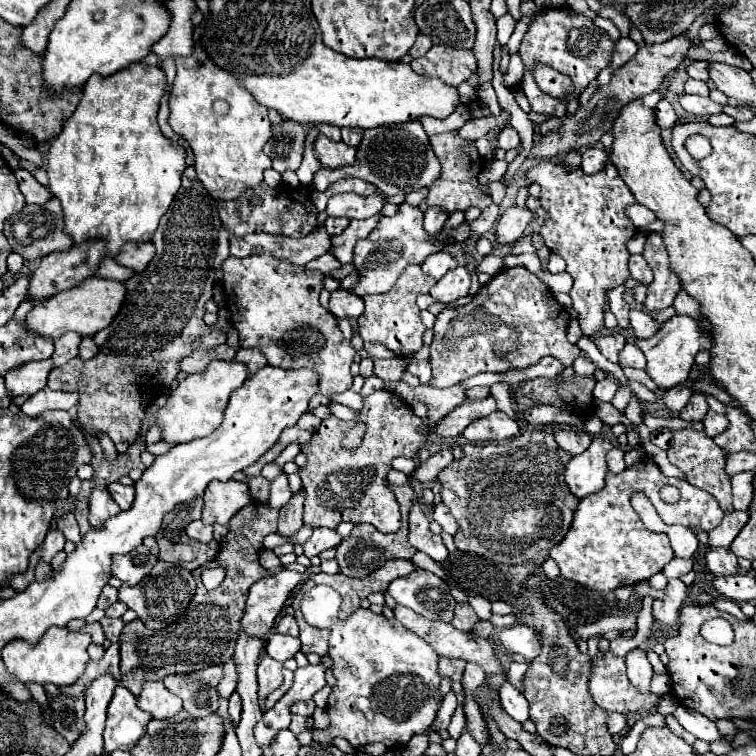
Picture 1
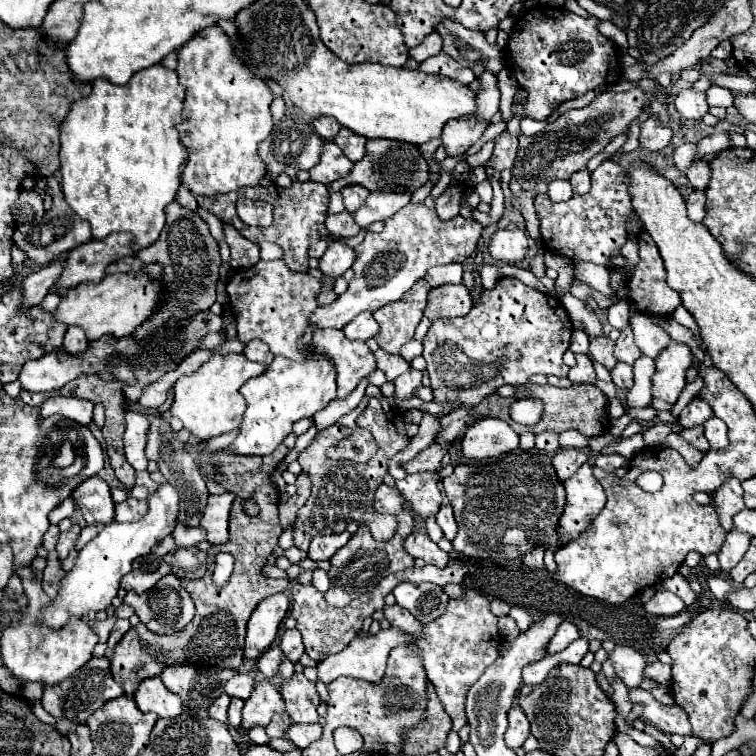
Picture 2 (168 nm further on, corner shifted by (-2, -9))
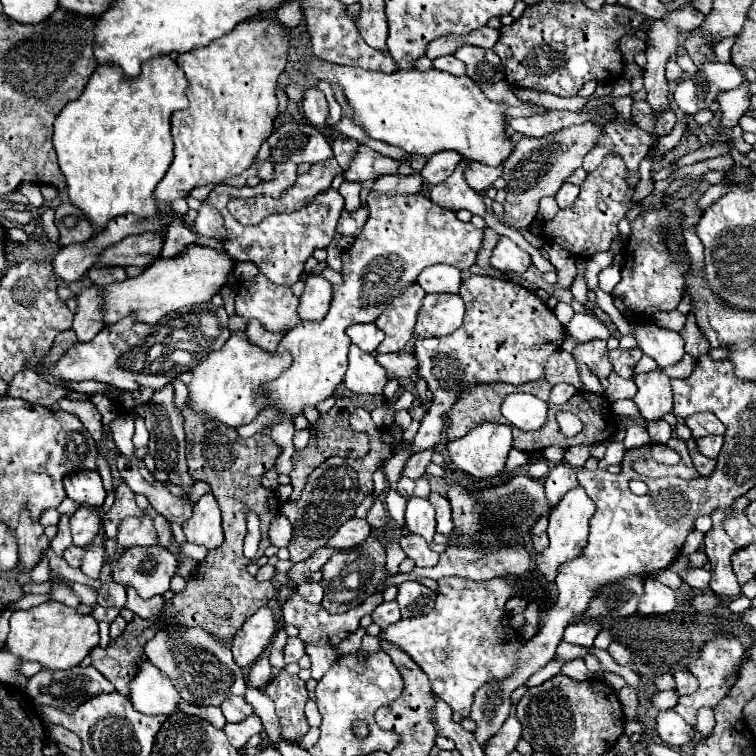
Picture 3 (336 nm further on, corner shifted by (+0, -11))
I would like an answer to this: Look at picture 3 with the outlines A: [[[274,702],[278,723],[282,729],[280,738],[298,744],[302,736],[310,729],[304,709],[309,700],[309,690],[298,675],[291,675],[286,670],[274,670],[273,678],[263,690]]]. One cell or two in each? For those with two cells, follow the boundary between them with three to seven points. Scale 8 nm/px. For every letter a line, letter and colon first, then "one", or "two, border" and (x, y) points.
A: one

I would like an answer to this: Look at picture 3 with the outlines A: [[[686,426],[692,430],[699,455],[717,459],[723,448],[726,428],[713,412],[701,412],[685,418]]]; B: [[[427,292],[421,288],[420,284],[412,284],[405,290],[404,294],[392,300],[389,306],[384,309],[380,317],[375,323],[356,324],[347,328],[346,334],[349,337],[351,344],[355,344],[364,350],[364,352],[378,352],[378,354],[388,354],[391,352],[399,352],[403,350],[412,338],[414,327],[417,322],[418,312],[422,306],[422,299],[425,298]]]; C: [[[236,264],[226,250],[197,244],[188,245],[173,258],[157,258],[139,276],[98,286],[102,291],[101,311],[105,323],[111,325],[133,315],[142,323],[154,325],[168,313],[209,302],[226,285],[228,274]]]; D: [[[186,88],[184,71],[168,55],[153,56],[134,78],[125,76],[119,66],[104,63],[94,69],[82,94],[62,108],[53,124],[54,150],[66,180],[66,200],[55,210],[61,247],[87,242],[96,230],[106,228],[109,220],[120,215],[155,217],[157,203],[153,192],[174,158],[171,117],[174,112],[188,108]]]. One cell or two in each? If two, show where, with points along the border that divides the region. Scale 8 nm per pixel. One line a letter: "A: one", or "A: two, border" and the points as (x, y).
A: two, border (723, 436), (721, 434), (708, 434), (695, 439)
B: two, border (375, 323), (384, 334), (376, 349)
C: one
D: two, border (66, 200), (68, 199), (85, 216), (95, 230)

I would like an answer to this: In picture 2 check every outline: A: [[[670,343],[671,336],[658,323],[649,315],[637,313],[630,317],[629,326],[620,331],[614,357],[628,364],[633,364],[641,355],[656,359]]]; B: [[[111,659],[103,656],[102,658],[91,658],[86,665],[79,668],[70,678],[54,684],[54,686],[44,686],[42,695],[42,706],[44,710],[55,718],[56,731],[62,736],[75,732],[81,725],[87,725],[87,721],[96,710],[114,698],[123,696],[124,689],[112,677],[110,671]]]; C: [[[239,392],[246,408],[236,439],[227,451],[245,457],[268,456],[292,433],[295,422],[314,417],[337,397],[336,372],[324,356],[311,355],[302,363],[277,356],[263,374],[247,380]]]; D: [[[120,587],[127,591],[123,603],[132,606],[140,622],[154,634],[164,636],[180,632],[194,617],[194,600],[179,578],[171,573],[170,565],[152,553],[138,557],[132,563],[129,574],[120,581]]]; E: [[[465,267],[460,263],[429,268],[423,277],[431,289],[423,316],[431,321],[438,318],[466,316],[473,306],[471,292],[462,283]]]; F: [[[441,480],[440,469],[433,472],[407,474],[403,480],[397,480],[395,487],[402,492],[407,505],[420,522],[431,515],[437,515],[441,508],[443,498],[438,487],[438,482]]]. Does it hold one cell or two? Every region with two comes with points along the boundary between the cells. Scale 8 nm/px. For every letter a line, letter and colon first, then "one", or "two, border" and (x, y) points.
A: two, border (629, 324), (633, 341), (642, 354)
B: one
C: one
D: two, border (170, 573), (166, 573), (154, 585), (140, 593), (134, 591), (127, 592)
E: two, border (461, 283), (445, 283), (431, 288)
F: one

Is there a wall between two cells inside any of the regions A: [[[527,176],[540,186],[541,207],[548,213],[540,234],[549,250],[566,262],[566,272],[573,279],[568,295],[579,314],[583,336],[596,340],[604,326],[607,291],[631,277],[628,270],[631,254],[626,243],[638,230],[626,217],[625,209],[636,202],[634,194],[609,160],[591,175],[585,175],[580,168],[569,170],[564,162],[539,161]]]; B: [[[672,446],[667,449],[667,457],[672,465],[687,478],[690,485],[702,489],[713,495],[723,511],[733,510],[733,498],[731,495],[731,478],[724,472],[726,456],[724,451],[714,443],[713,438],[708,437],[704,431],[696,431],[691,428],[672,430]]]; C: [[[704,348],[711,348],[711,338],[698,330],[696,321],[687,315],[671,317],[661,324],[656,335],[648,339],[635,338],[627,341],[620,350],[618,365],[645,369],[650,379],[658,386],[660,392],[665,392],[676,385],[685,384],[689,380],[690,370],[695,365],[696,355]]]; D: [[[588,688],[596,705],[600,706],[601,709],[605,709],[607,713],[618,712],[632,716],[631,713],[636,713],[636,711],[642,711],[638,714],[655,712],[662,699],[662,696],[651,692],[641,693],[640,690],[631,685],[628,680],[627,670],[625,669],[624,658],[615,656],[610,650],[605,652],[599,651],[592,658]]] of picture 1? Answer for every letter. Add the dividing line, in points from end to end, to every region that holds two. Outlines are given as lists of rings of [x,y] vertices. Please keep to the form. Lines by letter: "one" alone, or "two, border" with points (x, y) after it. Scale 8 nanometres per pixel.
A: one
B: one
C: two, border (634, 340), (643, 353), (646, 361), (645, 368)
D: one

